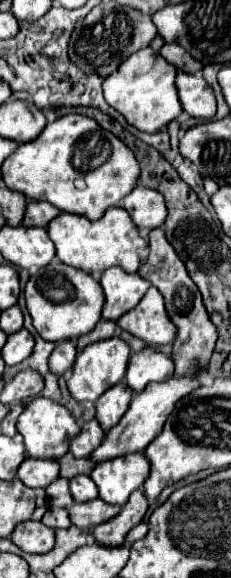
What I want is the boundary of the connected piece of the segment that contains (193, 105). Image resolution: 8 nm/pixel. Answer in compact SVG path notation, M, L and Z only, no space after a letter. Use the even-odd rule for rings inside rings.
M177 74L177 90L183 110L193 118L211 120L215 116L213 88L199 74Z

